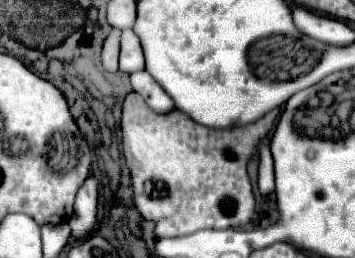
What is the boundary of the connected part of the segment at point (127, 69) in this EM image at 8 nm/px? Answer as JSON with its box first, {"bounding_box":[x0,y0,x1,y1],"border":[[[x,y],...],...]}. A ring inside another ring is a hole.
{"bounding_box":[119,30,145,74],"border":[[[123,30],[119,70],[125,74],[131,74],[131,72],[137,72],[143,68],[145,68],[145,58],[143,58],[143,48],[141,48],[139,36],[133,30]]]}

